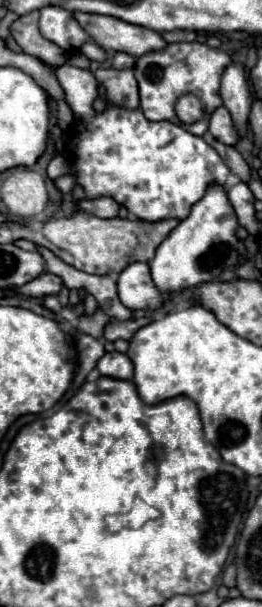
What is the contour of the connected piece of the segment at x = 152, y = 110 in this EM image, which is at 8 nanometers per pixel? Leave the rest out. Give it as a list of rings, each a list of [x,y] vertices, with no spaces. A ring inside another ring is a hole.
[[[177,42],[177,44],[169,44],[167,50],[145,54],[135,64],[135,78],[139,82],[139,94],[141,94],[141,106],[139,106],[141,112],[149,120],[167,120],[195,136],[203,136],[207,132],[211,114],[215,112],[215,108],[221,106],[219,82],[227,64],[231,64],[229,54],[199,42]],[[183,94],[195,94],[205,104],[205,114],[195,124],[183,124],[175,116],[175,102]]]

